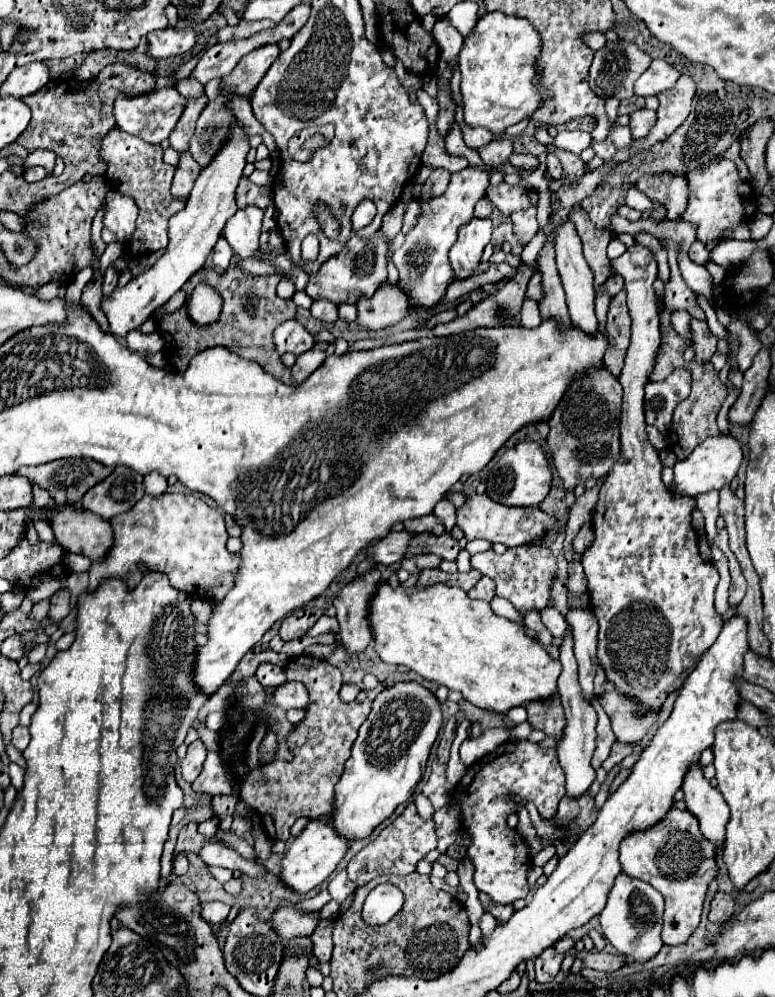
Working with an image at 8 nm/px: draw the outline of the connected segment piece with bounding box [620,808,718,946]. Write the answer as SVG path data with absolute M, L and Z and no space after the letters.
M672 808L670 816L666 816L662 824L656 824L656 828L650 828L650 832L634 832L634 836L626 836L626 840L622 840L620 864L624 874L652 884L664 896L664 944L684 944L700 922L708 882L716 876L718 870L714 848L702 836L698 820L694 820L688 810L682 812L678 808Z

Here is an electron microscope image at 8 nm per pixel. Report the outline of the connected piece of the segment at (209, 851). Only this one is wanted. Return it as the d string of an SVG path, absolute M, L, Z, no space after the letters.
M206 842L200 858L208 866L222 866L228 870L240 870L242 874L248 874L252 878L264 878L264 868L258 864L252 864L250 860L244 860L240 854L236 854L234 848L222 844L222 842Z

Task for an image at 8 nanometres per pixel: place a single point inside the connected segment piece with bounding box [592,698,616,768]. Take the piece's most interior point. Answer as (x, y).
(606, 737)

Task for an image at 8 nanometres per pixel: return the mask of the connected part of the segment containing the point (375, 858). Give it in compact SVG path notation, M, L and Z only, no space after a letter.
M408 804L406 810L382 830L378 838L374 838L364 850L360 850L348 864L348 876L358 882L358 886L368 884L372 878L380 874L410 874L416 870L416 864L436 848L436 824L434 820L424 820L418 816L416 806Z

